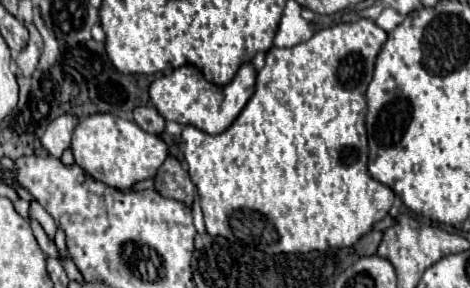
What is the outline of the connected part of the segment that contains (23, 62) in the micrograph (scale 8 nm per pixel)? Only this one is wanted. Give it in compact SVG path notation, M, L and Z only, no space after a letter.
M24 23L24 25L30 31L30 39L28 39L26 47L20 51L20 55L16 57L16 65L20 67L22 75L30 77L38 65L38 57L40 57L40 49L42 49L42 37L40 37L38 29L34 27L34 23Z

